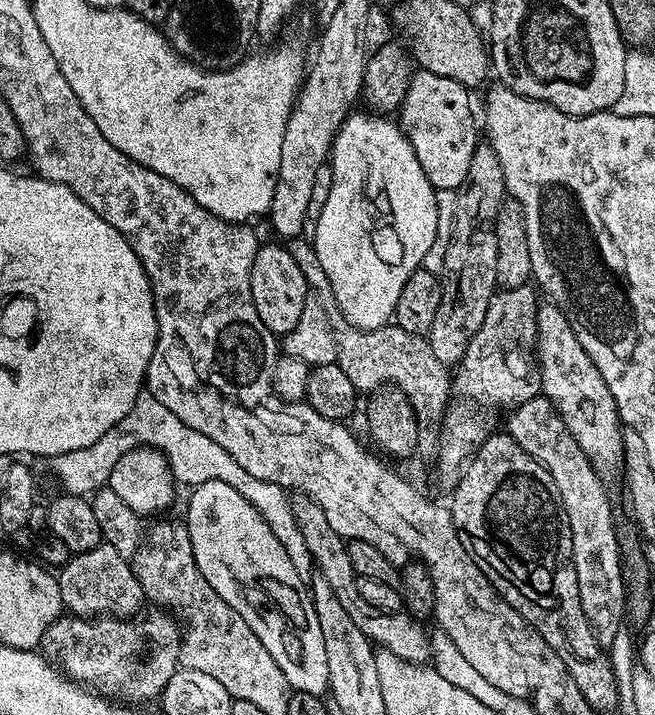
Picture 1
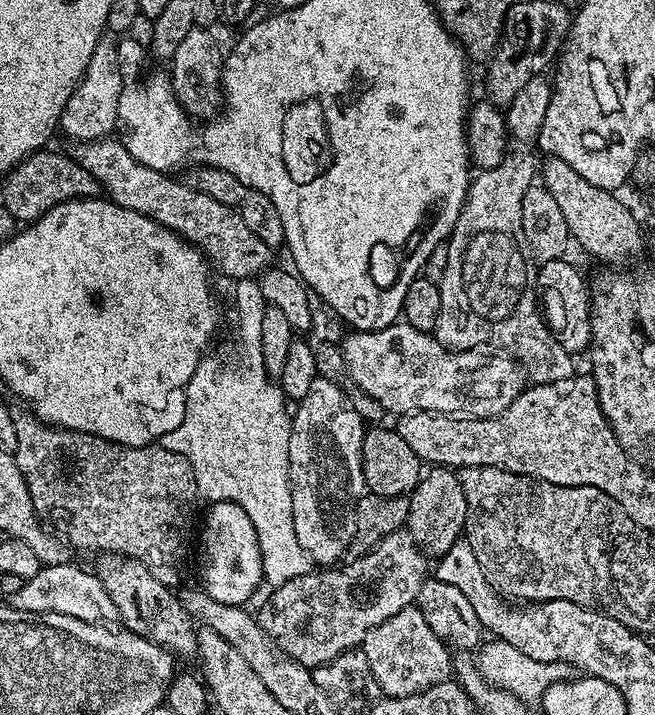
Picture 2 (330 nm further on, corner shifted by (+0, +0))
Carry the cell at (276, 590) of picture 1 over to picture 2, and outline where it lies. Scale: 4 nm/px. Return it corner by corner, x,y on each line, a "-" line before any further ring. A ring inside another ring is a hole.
217,500
209,503
208,517
204,520
204,529
198,532
198,552
200,548
200,580
202,591
210,594
210,598
214,598
214,602
222,602
223,604
239,604
247,605
248,599
256,592
256,587
261,587
264,571
262,570
262,554
260,553
260,543
258,542
258,534
254,530
254,522
250,522
250,518
246,514
246,510
242,510
242,506
238,506
234,502
226,502
225,500

